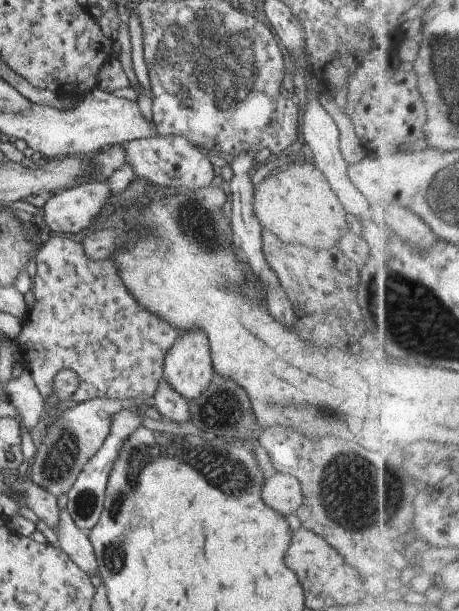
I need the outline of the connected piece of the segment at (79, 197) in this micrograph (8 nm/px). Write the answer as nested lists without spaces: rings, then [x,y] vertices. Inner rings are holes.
[[[87,182],[61,192],[51,194],[51,198],[41,206],[43,215],[37,218],[38,224],[44,228],[49,228],[51,232],[57,234],[76,234],[90,226],[103,210],[103,206],[109,202],[109,188],[105,182]]]

